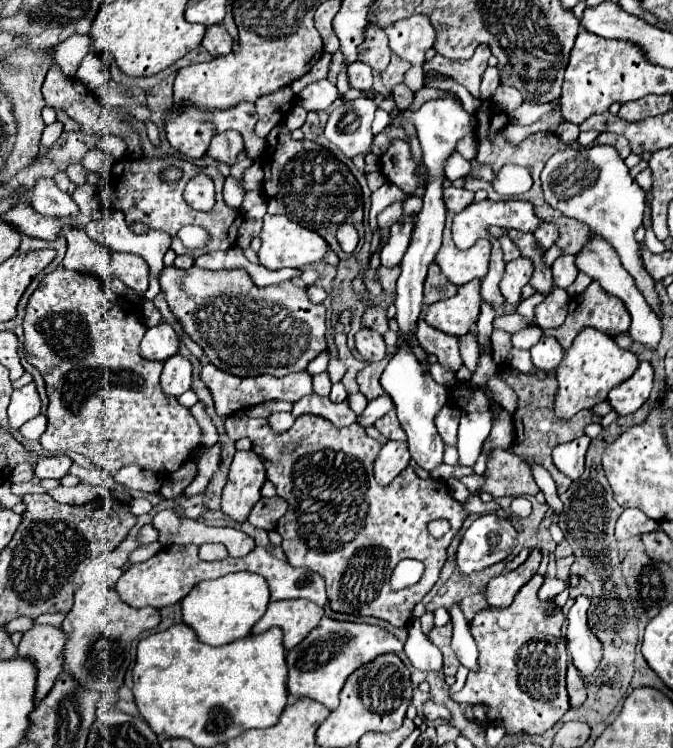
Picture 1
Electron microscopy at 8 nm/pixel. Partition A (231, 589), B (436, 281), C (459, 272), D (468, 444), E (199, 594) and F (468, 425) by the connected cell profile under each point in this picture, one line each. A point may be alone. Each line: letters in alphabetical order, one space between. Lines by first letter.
A E
B
C
D F

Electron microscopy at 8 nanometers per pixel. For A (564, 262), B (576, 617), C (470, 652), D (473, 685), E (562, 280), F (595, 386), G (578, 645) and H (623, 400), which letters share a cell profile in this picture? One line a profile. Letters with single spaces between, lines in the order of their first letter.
A E
B G
C
D
F
H

